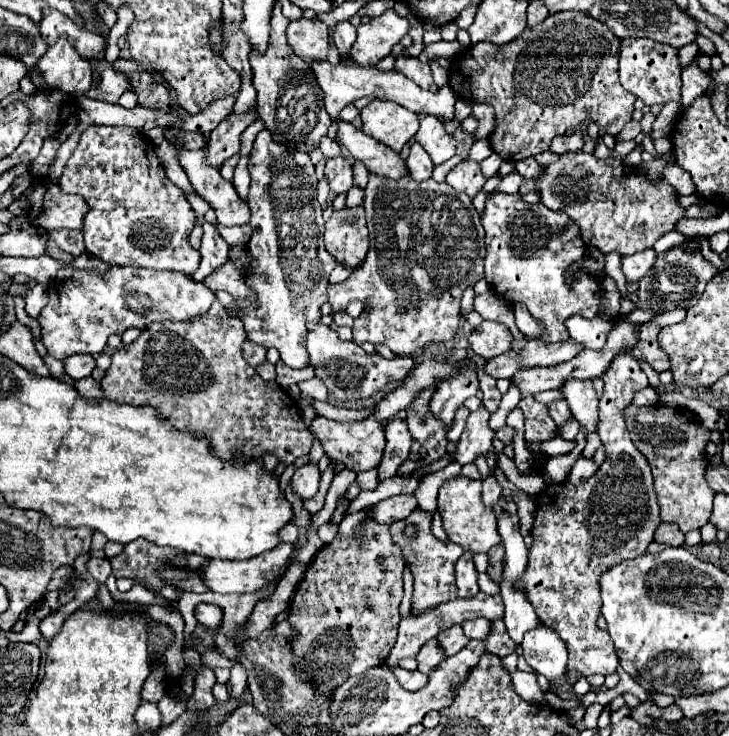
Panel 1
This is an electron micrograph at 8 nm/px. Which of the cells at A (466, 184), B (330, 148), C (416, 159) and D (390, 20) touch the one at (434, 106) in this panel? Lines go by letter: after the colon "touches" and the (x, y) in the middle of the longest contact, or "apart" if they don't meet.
A: apart
B: apart
C: apart
D: touches (364, 65)

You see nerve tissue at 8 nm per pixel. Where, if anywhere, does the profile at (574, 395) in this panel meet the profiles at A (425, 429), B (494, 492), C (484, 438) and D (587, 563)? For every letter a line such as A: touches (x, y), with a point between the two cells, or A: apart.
A: apart
B: apart
C: apart
D: touches (598, 416)

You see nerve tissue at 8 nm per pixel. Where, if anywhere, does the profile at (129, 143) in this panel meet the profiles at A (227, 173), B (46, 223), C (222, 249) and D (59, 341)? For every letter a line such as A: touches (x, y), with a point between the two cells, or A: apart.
A: apart
B: touches (77, 195)
C: touches (199, 263)
D: touches (154, 269)

